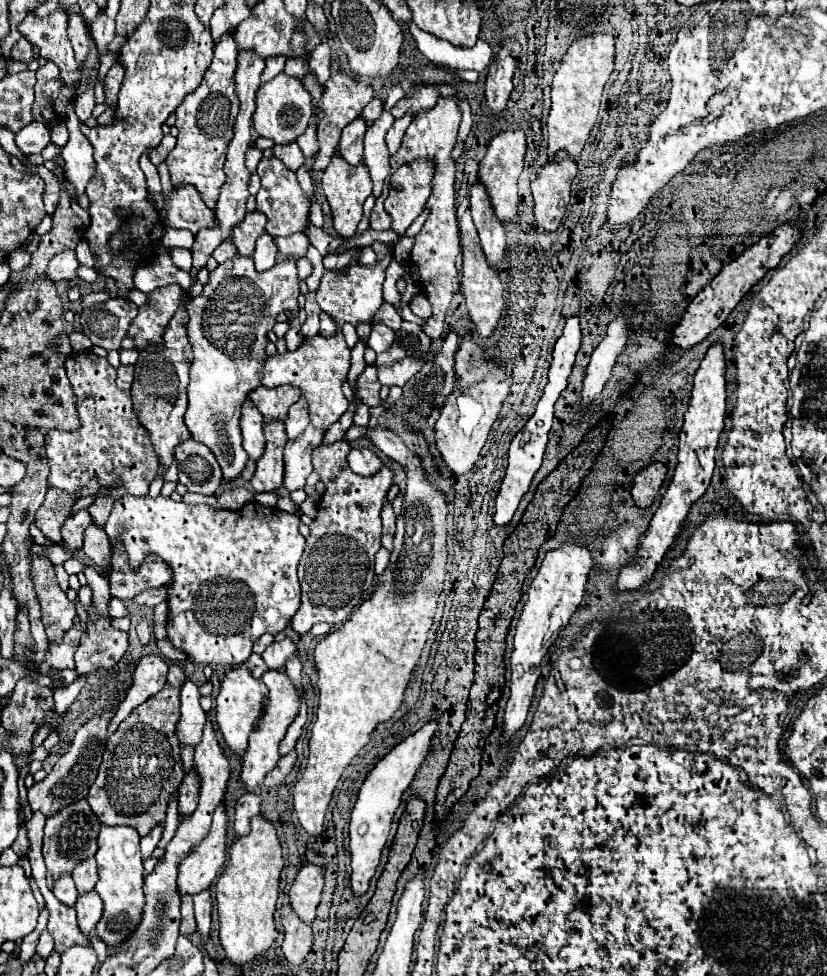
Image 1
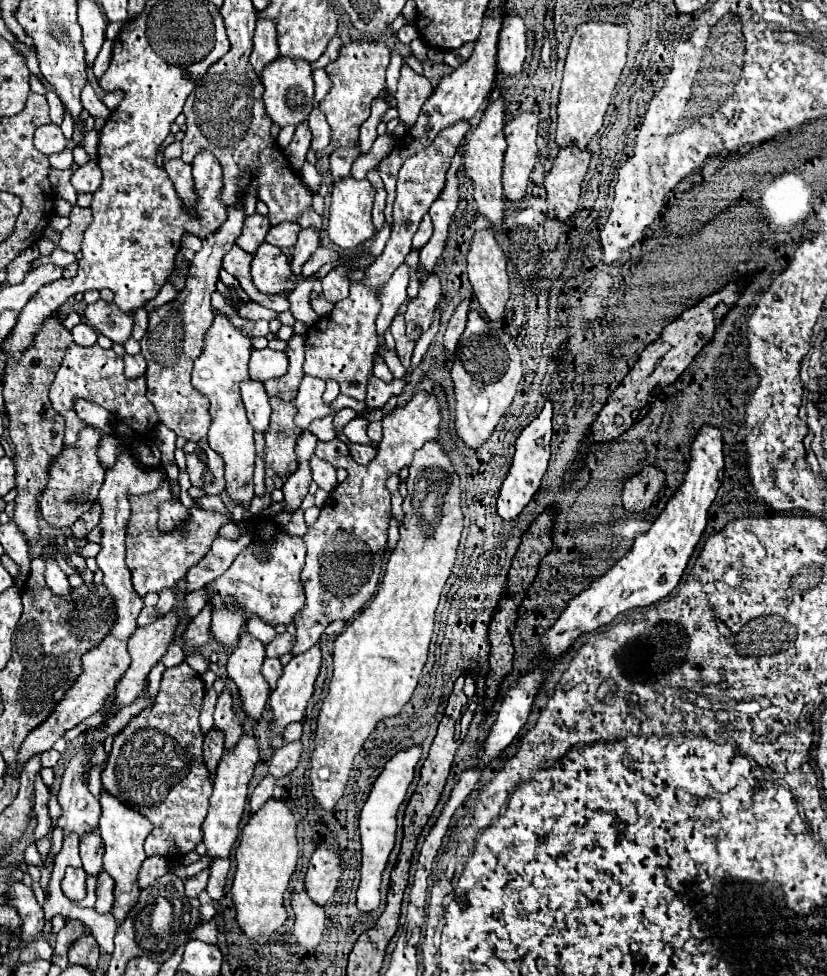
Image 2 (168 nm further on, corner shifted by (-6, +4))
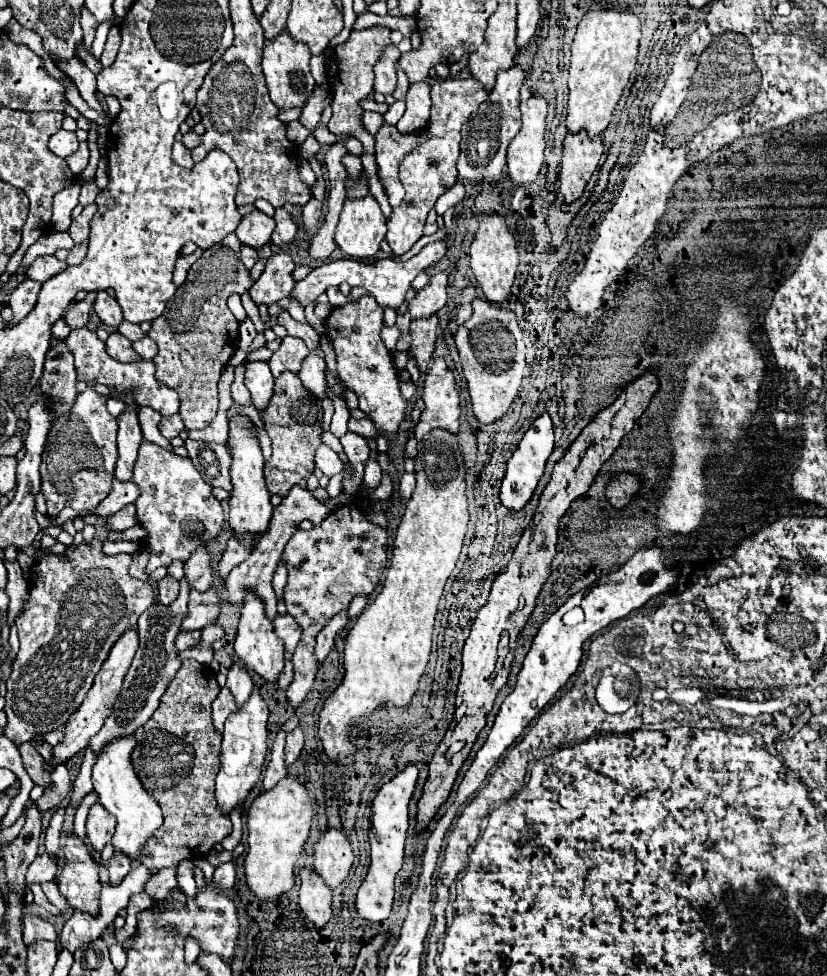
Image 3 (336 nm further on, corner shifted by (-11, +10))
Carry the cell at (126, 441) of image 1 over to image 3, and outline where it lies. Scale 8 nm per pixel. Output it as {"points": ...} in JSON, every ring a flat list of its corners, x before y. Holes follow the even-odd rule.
{"points":[[88,328,72,330,70,336,66,338,66,344,74,354,74,366,76,366,78,380,84,380,88,384,100,382,100,384,104,384,108,388,114,388,116,396,130,392,138,406,150,406,150,408,162,412,162,416,172,416,172,414,178,412,178,406,180,406,178,394,154,378,156,366,154,366,152,360,118,362,116,358,112,358,106,352,106,344,96,336,96,332,90,332]]}

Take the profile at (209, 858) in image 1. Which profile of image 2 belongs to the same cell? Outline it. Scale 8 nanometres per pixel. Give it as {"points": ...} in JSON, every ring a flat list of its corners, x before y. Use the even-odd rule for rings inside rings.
{"points":[[243,734,239,742,231,750,225,750,219,760,215,780,213,780,213,796,209,800,209,812,203,822,203,842,209,850,207,854,213,856,213,860,227,858,239,836,239,822,243,818,243,808,247,800,247,786,249,786,249,780,253,776,257,762,259,762,257,740,249,734]]}

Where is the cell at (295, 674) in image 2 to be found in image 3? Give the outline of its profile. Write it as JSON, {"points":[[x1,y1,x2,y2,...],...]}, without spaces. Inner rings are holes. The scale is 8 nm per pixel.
{"points":[[346,610,336,614,324,628,322,632,318,634,316,638,316,648,314,648,314,654,316,654,316,660,318,660,318,666,322,666,324,658,328,656,328,652,334,648,334,636,348,624,348,618,346,618]]}

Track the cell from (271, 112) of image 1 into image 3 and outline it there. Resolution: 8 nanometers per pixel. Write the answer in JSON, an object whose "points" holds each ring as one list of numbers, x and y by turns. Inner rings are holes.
{"points":[[282,32,280,38,276,40,266,40,264,44,264,58,262,58,262,70,264,70,264,78,266,78,266,86,270,90,270,98,272,102,280,108,280,110,290,110,290,108,302,108,310,94,316,88,316,82,310,74,310,50,306,44,292,40,292,36,288,32]]}

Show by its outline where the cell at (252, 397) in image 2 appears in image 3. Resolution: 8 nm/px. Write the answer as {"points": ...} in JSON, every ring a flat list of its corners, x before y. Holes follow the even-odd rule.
{"points":[[248,362,246,388,252,394,252,404,258,410,264,410,272,398,272,388,274,388,274,378,270,374,268,362]]}

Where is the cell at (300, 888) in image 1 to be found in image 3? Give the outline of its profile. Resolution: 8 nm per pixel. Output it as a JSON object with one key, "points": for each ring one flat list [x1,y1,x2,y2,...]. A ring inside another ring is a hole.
{"points":[[330,828,314,846,314,870,332,890,346,880,352,862,350,842,336,828]]}

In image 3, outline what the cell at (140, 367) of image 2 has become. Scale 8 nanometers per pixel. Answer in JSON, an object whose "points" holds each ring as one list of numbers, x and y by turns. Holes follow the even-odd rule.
{"points":[[144,336,144,338,138,340,138,342,134,342,134,344,132,344,132,350,134,350,138,356,146,358,146,360,152,360,152,358,156,356,156,352,158,352,158,348,154,346,154,342,152,342,148,336]]}

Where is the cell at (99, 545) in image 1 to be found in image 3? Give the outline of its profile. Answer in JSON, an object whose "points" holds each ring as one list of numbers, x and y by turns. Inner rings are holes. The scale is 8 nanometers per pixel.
{"points":[[134,504,124,506,122,510,118,510,116,514,112,514,112,516,108,516,108,518,106,518,106,528,108,528,108,530,118,530,118,532,120,532,120,530,132,528,134,524,138,524]]}

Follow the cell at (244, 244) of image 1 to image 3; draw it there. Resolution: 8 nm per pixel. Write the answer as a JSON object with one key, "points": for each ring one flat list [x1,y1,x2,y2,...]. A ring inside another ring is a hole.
{"points":[[254,210,250,214,246,214,236,230,236,236,242,244,246,246,254,246,254,248,262,248,264,244,270,242,270,234,274,232,274,218]]}

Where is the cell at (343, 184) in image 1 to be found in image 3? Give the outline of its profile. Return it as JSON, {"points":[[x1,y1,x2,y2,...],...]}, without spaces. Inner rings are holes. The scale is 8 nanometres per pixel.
{"points":[[370,192,364,198,346,198,340,222,336,226,336,244,342,248,342,252,352,258,372,258,378,252,384,236,386,236,386,218,376,198]]}

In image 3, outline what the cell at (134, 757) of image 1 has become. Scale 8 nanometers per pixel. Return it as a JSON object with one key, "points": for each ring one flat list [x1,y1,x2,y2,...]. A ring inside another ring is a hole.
{"points":[[184,660,160,698,160,708,134,732,134,736,140,736,132,754,134,772,164,812,164,824,146,842,140,856,140,862,148,868,160,870,176,866,184,858,204,858,202,854,208,854,232,830,230,818,218,810,214,798,214,778,220,766,220,736,210,718,210,704,220,692,214,676,208,666]]}

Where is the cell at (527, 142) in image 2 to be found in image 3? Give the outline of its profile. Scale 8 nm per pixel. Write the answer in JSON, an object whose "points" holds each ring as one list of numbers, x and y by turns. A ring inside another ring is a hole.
{"points":[[532,96,520,104,522,128,508,146,508,178,518,184,536,180,544,162,544,118,546,100]]}

